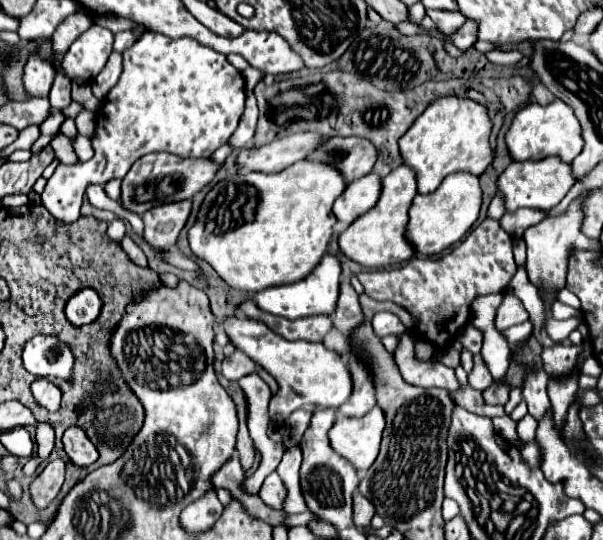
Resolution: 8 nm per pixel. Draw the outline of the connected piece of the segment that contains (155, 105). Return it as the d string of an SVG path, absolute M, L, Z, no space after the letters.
M145 31L131 49L123 53L123 73L119 83L109 91L107 103L97 113L97 133L93 139L95 155L87 163L59 165L49 177L45 191L41 193L43 207L59 221L73 223L81 217L81 201L89 183L107 183L109 179L123 179L131 163L147 153L171 151L179 157L209 157L215 149L227 143L229 135L237 129L237 123L245 105L245 81L243 75L227 61L225 55L211 47L203 47L193 39L169 39L159 33Z

